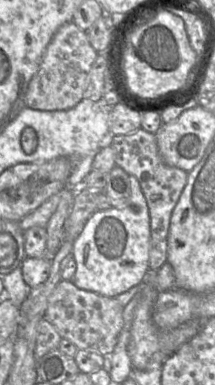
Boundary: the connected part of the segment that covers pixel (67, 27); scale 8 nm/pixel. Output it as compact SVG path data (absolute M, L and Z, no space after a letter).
M73 21L60 26L45 50L38 71L28 85L25 106L44 111L68 110L76 106L84 99L89 72L97 54L86 32Z

